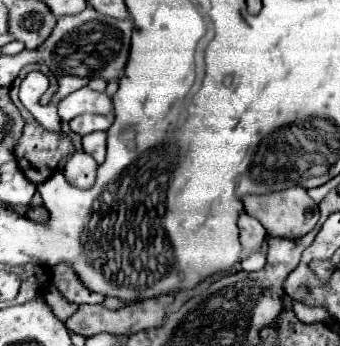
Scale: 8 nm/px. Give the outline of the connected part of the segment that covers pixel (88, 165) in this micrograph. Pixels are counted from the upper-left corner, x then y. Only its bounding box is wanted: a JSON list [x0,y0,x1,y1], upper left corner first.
[63,152,97,188]

